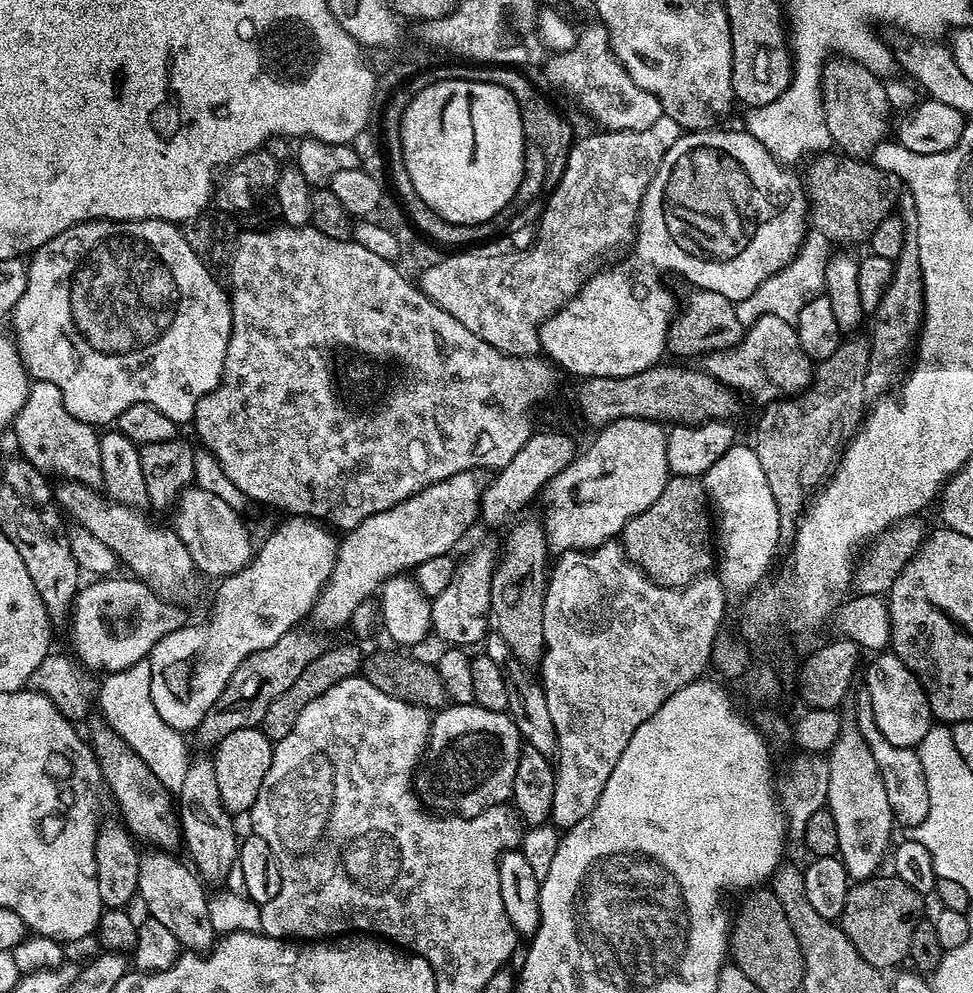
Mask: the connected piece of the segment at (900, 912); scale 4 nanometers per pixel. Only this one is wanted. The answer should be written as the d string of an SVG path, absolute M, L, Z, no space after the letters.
M894 874L884 875L874 875L868 880L853 883L849 887L846 894L846 906L842 910L838 923L846 934L846 938L850 938L850 942L854 942L854 950L858 950L858 954L862 954L862 958L866 958L866 962L870 962L870 966L889 970L888 968L895 969L900 966L895 966L895 964L905 963L908 960L910 937L914 934L914 926L918 926L918 922L925 915L925 897L910 886L906 886L906 882L902 882Z

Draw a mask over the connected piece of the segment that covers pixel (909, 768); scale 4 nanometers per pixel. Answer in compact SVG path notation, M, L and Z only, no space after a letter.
M854 700L854 722L859 726L860 733L866 738L866 742L872 748L874 762L878 762L878 770L882 774L882 782L886 786L886 798L890 798L892 815L908 827L915 830L926 818L930 808L930 794L926 790L926 774L922 770L920 753L915 747L899 748L891 745L882 736L875 724L874 710L871 709L870 700Z

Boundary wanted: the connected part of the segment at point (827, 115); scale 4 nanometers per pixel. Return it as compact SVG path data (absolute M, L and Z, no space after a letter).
M832 58L824 65L822 95L824 97L824 124L832 135L833 145L845 156L871 157L877 144L885 139L888 124L884 115L890 112L885 81L856 60Z

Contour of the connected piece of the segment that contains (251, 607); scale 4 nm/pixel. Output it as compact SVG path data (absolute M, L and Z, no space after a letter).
M304 516L287 517L274 532L270 533L253 560L242 570L225 577L216 592L212 618L198 624L187 623L156 641L150 657L153 668L151 690L158 714L176 731L183 734L195 733L202 718L218 702L222 690L230 682L234 670L242 666L250 654L274 646L278 638L295 629L302 618L308 618L313 611L324 585L329 580L338 556L339 539L323 523Z

